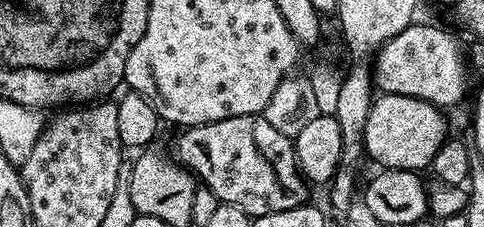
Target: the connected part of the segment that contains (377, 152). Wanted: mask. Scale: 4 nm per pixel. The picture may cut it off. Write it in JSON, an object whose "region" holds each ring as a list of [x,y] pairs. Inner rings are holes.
{"region":[[[381,94],[369,109],[369,120],[365,127],[364,149],[367,158],[380,163],[381,168],[417,173],[431,168],[434,153],[443,145],[449,134],[444,124],[445,112],[432,103],[418,97]]]}

